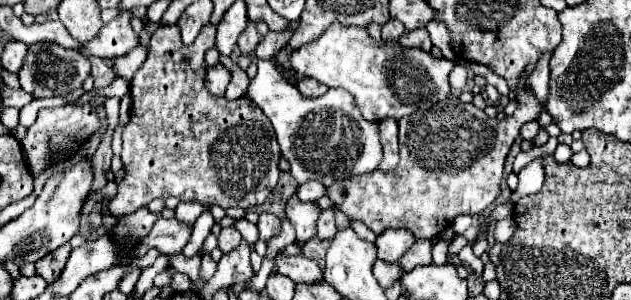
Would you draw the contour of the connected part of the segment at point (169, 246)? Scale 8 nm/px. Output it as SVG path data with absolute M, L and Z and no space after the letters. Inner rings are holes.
M158 218L152 232L144 240L140 240L140 252L136 252L136 256L138 258L144 256L150 248L158 248L162 254L176 254L186 246L190 234L192 234L192 224L180 222L176 218L172 220Z

